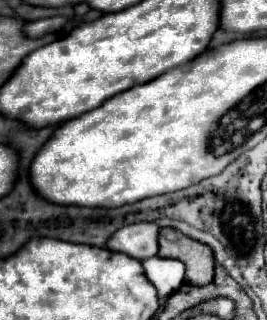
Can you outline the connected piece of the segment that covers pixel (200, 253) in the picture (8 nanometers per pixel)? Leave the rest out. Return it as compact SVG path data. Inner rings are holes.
M162 228L158 234L158 256L176 258L184 262L186 276L184 282L192 286L204 286L214 276L214 256L206 244L200 244L192 238L186 238L178 230Z

